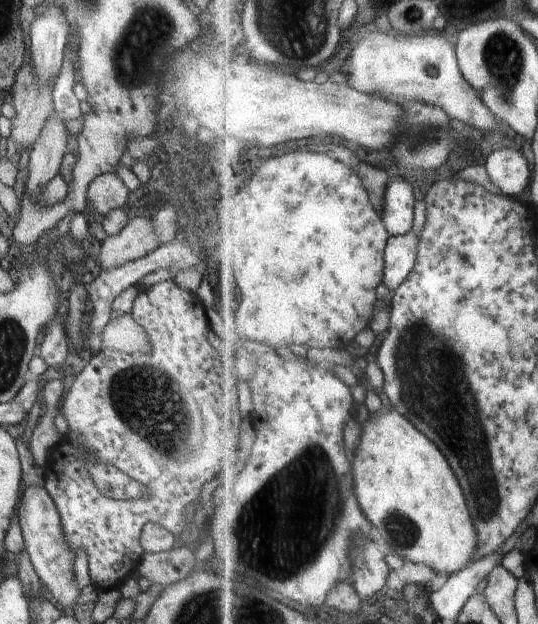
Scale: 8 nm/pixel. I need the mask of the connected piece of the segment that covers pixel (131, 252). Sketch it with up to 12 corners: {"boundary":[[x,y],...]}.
{"boundary":[[151,218],[128,219],[100,246],[91,275],[115,270],[160,245]]}

